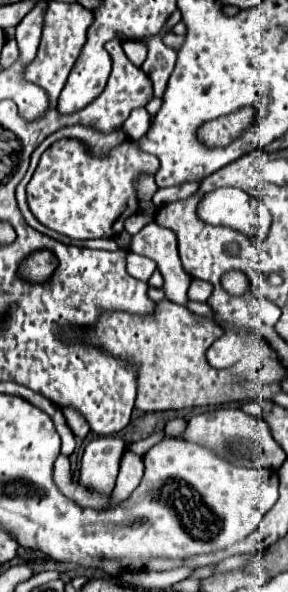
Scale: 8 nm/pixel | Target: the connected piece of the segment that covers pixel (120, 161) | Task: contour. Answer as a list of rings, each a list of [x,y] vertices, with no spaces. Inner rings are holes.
[[[75,140],[55,142],[45,152],[41,166],[27,186],[27,202],[39,222],[71,239],[112,237],[124,230],[125,219],[138,210],[134,187],[137,176],[155,175],[159,160],[137,150],[133,142],[115,146],[103,158],[87,154],[85,148],[87,146],[75,146]],[[125,209],[133,213],[125,213]]]

